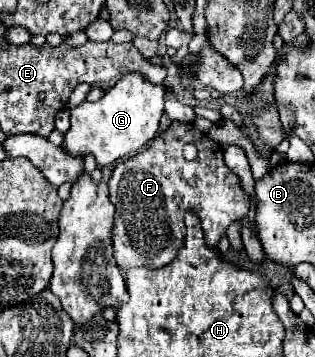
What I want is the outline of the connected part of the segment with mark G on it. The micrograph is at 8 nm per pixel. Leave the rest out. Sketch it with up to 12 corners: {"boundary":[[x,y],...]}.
{"boundary":[[141,74],[71,108],[63,150],[99,168],[157,136],[165,90]]}

